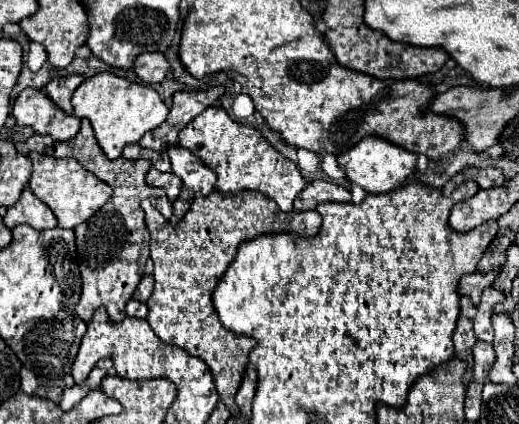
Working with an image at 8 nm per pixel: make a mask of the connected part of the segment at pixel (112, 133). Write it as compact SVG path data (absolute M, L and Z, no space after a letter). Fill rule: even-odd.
M101 72L101 74L95 74L93 78L87 78L75 90L73 114L79 118L89 118L97 144L103 148L107 158L115 160L121 156L127 144L137 144L145 132L165 122L169 108L149 84L129 82L111 72Z

